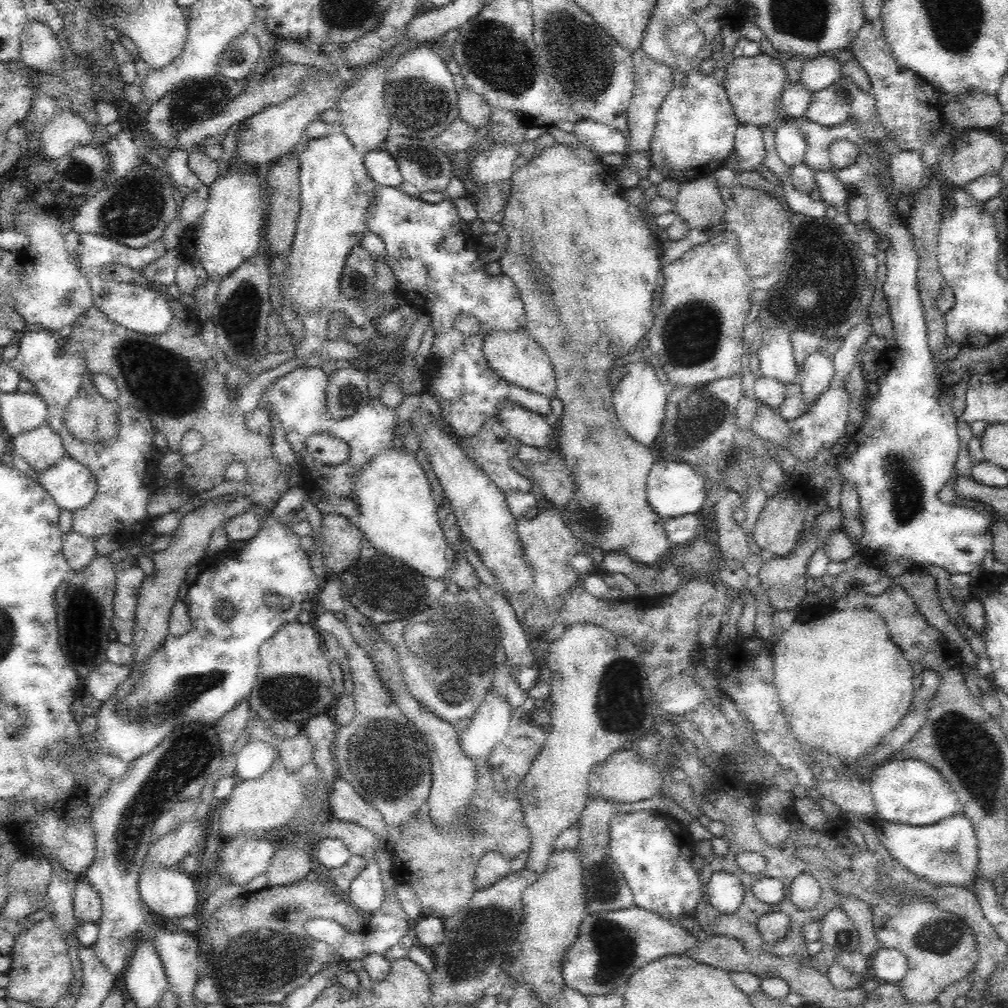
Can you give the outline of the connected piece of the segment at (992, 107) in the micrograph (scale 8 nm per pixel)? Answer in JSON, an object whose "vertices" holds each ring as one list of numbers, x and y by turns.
{"vertices":[[968,90,943,105,943,117,955,128,994,127,1004,114,997,94]]}

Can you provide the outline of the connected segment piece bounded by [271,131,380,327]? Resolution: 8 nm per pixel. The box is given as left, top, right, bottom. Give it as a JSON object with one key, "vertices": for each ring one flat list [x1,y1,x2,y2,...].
{"vertices":[[342,131,311,139,304,145,304,150,301,152,299,172,301,209,295,237,291,251,286,256,273,257,271,267,272,273,278,275,281,281,282,297,296,307,302,320,304,316,326,309,330,315,342,311,354,327,362,327,371,322,372,318,368,317,365,306,352,300,345,300,339,288,340,278,350,251,361,243,364,235,368,234,369,210,380,188,379,184,368,174,365,167,365,153,356,149]]}

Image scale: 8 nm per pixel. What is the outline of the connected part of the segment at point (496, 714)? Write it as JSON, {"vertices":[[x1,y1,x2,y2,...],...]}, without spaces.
{"vertices":[[490,688,469,726,459,731,460,745,466,756,475,762,486,757,503,740,513,713,511,704]]}

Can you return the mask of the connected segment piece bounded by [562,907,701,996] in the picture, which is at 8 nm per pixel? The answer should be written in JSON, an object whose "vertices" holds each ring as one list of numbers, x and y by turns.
{"vertices":[[623,908,598,915,588,912,580,923,576,942,564,955,562,976,566,987,586,996,610,994,648,962,662,956,688,953,700,943,678,922,673,923,644,908]]}

